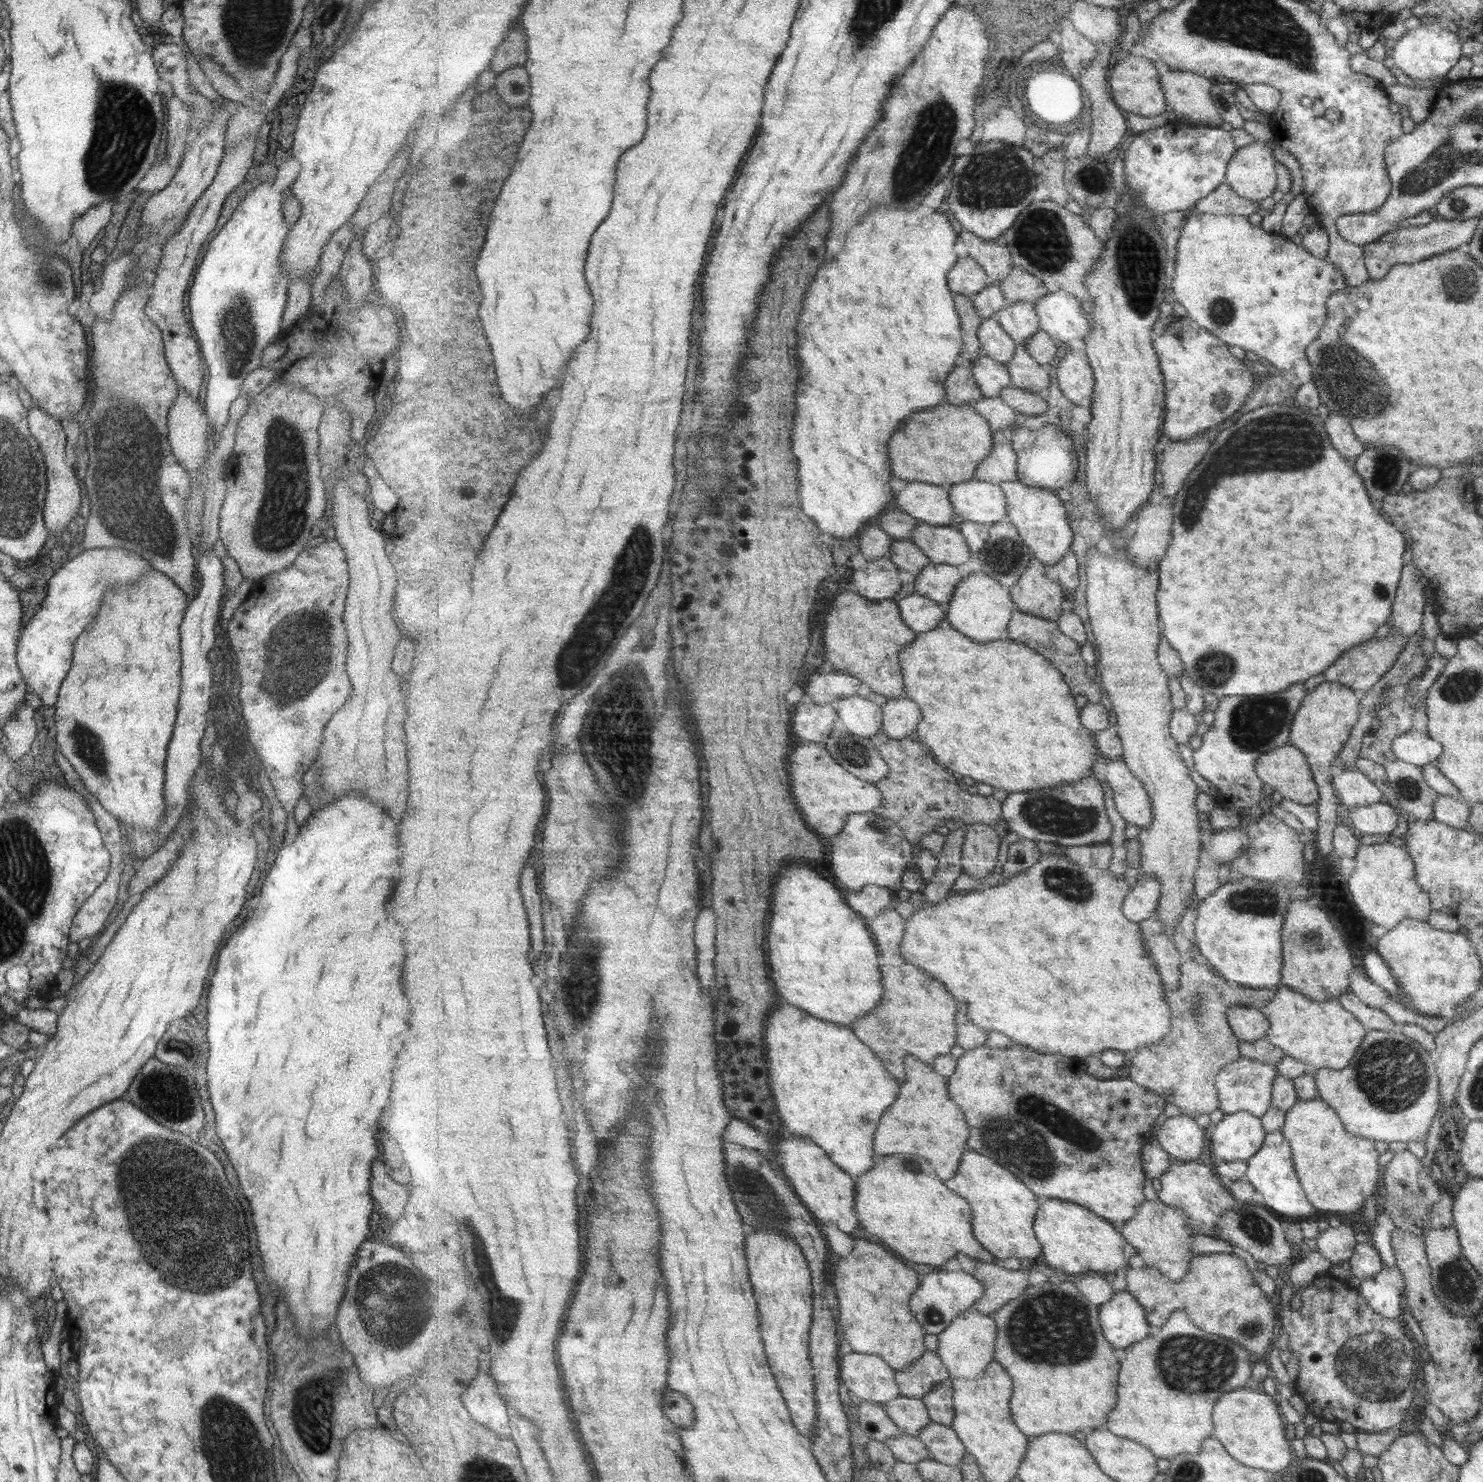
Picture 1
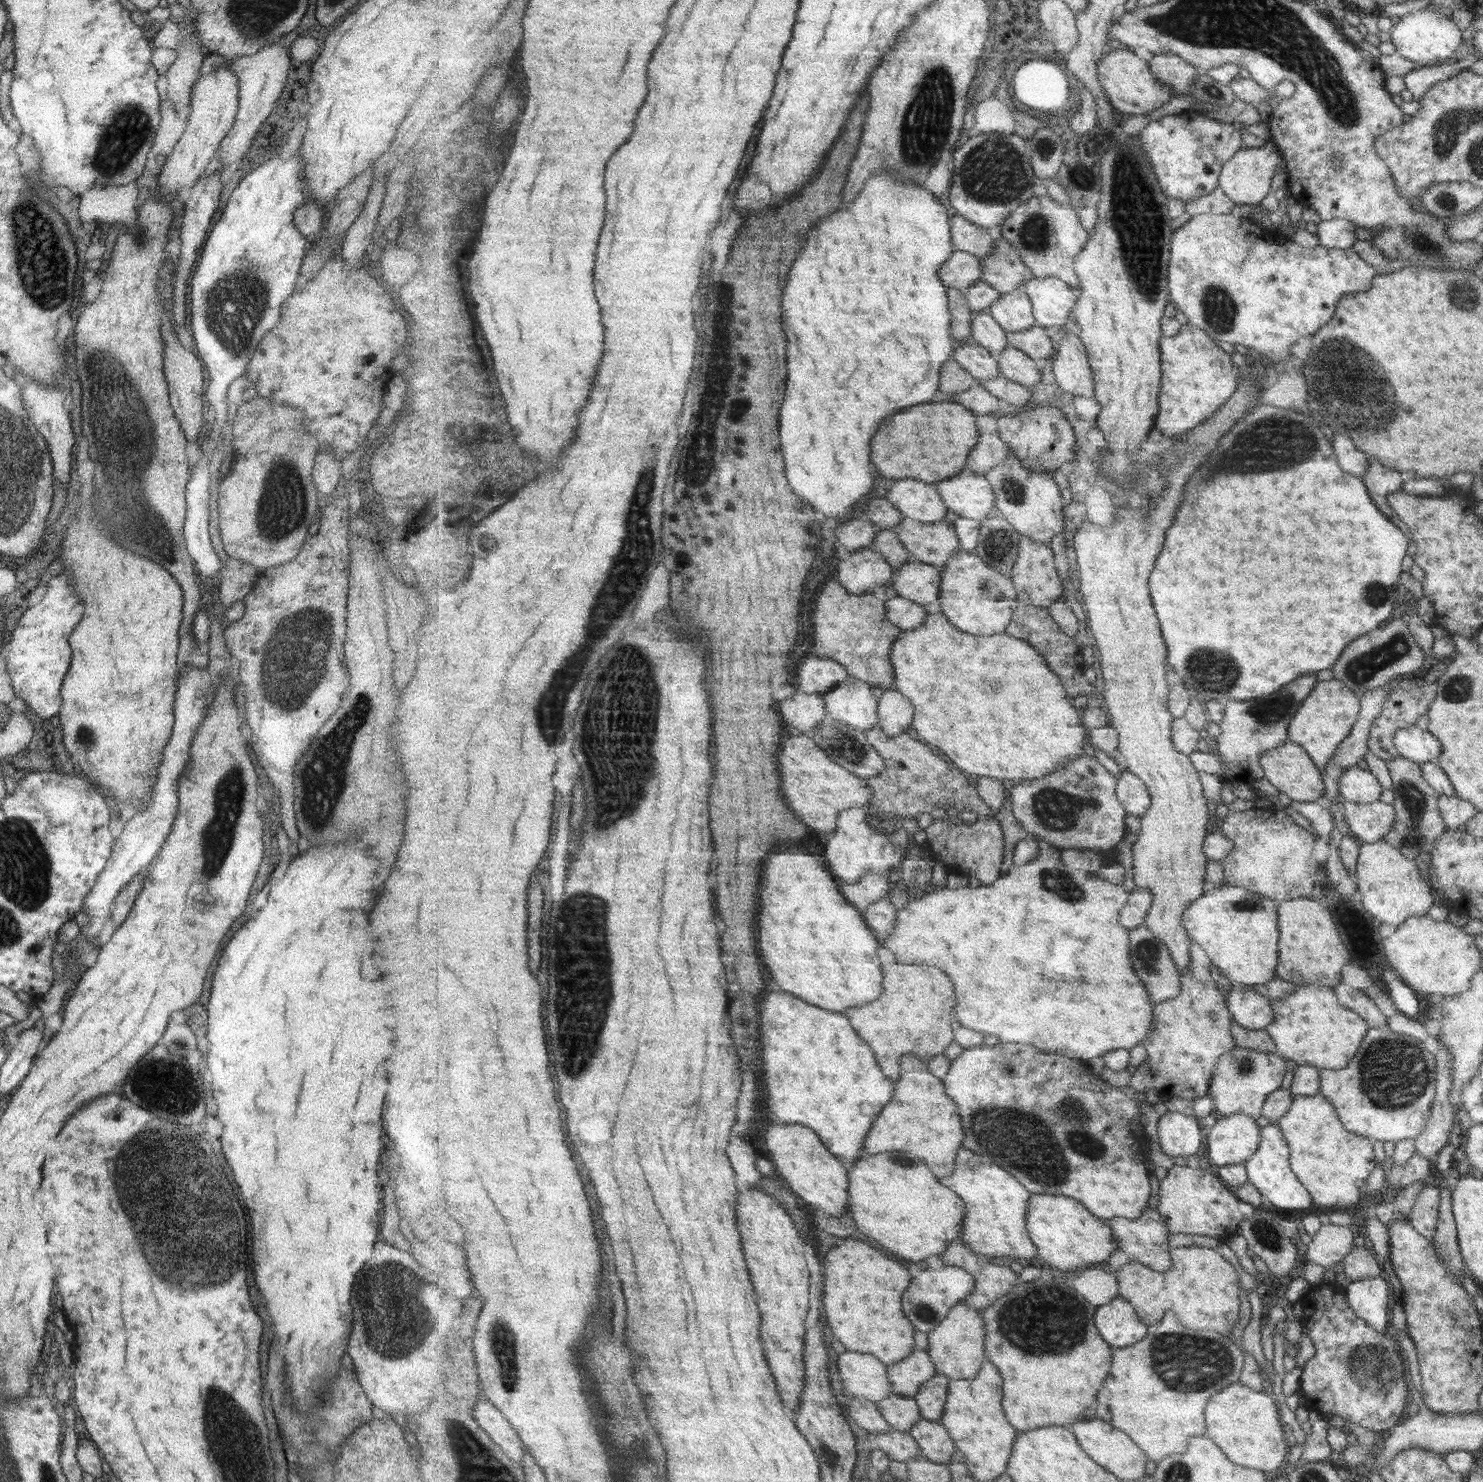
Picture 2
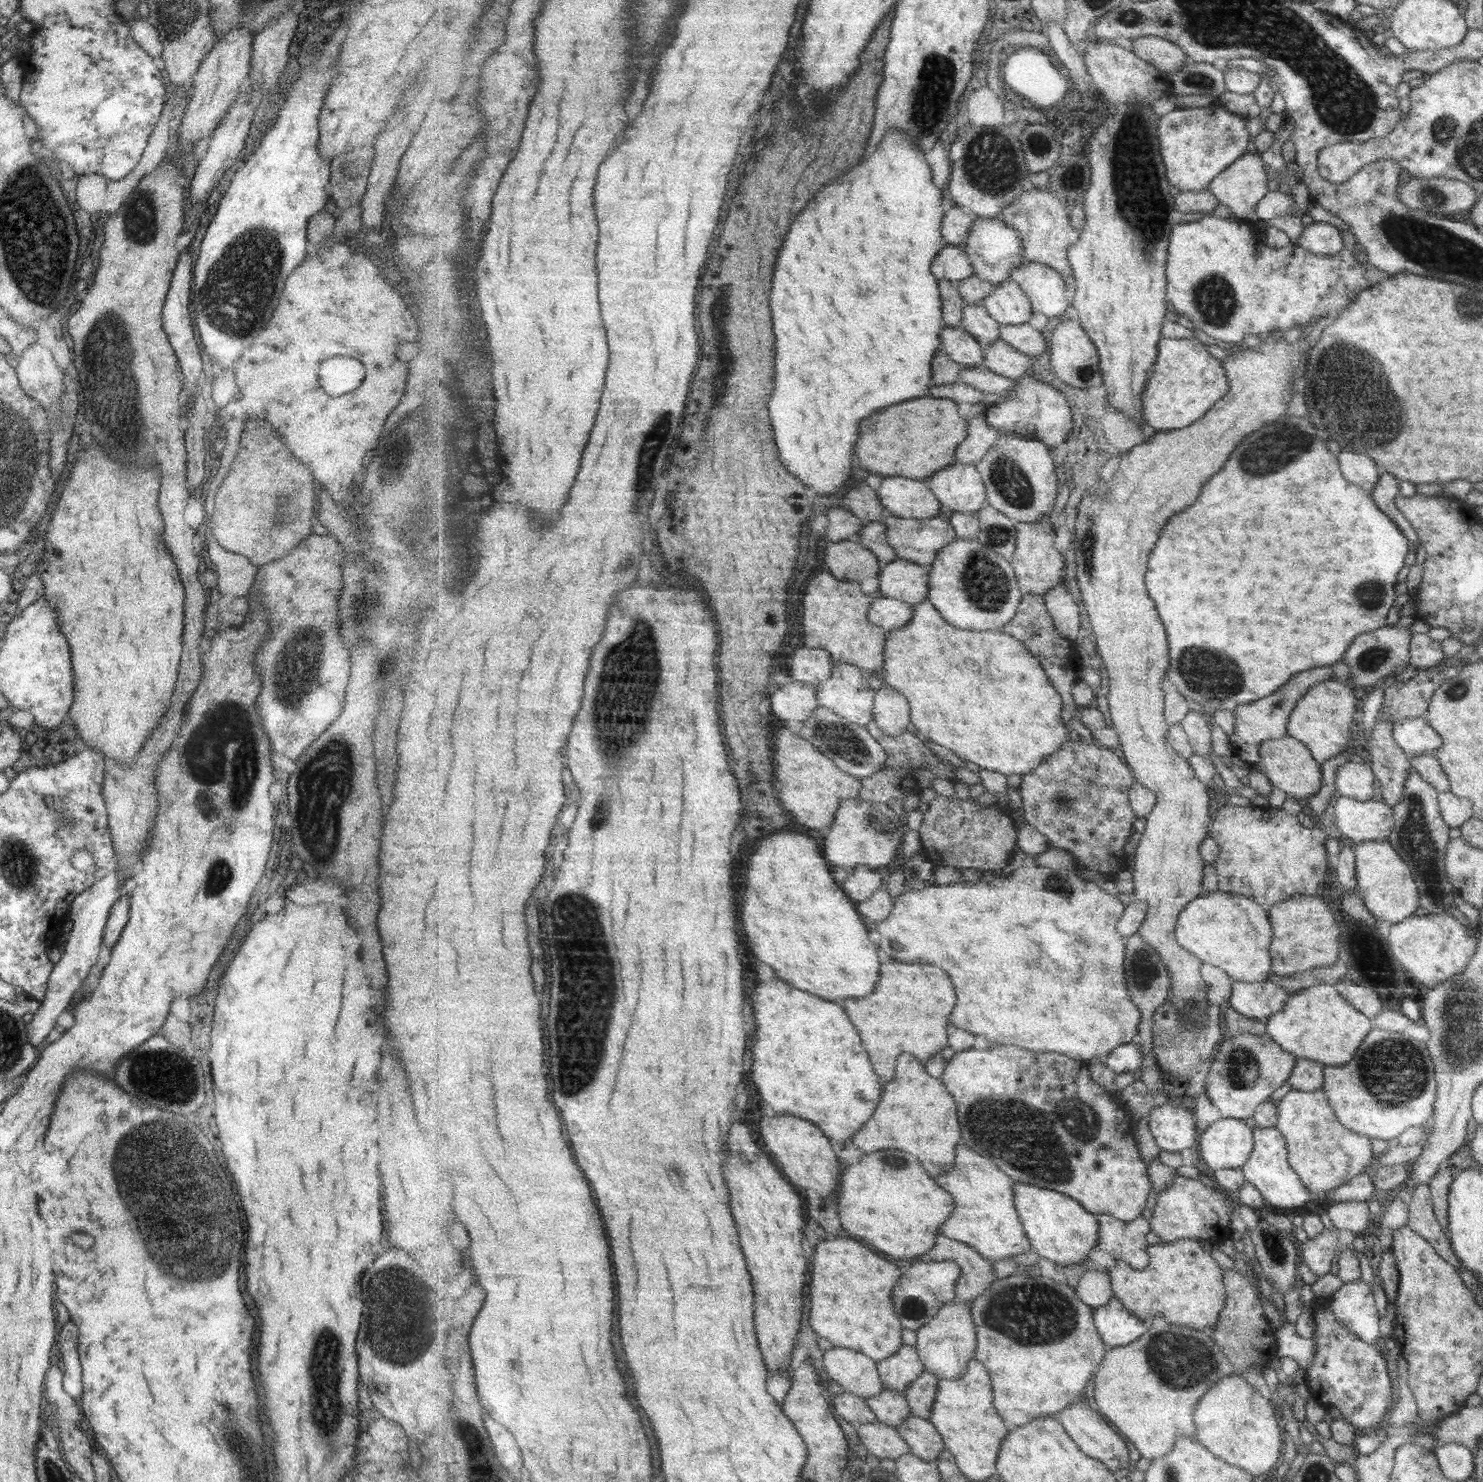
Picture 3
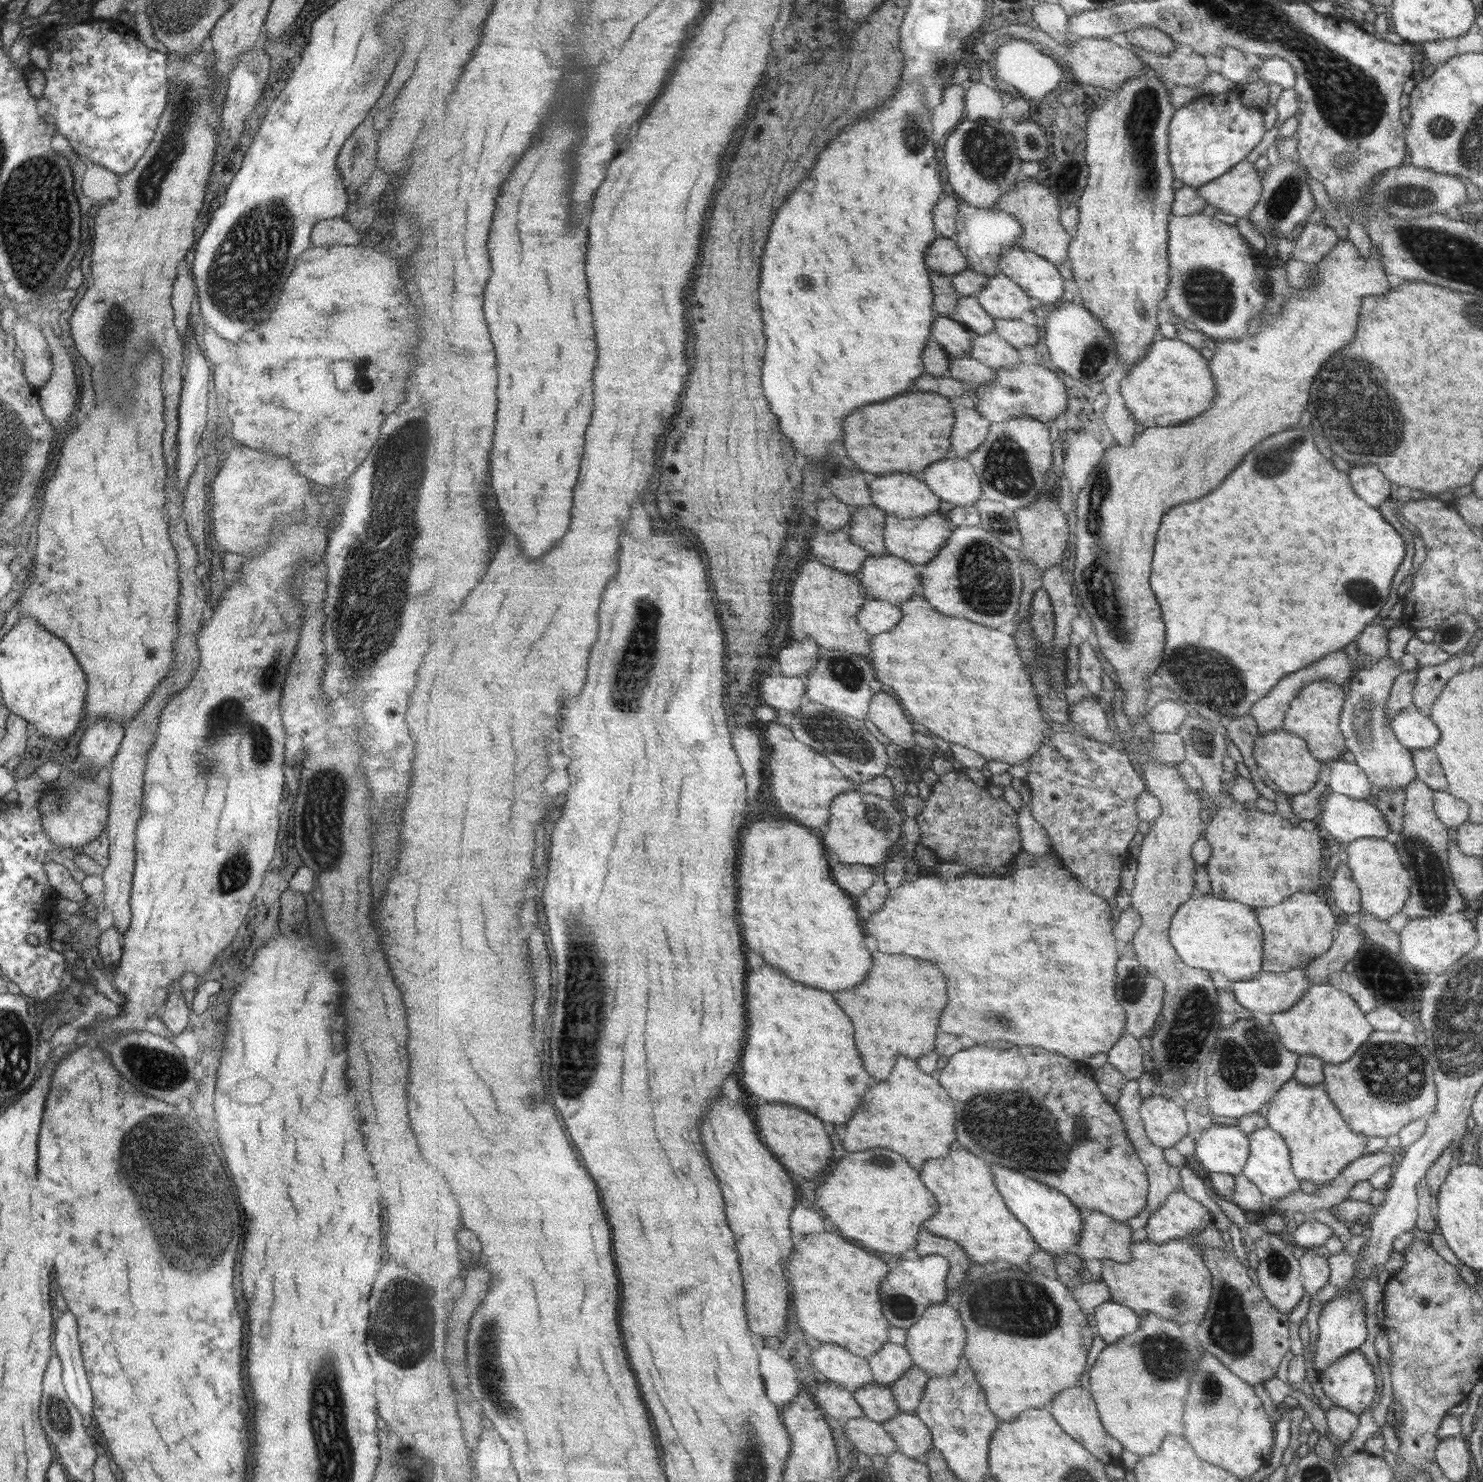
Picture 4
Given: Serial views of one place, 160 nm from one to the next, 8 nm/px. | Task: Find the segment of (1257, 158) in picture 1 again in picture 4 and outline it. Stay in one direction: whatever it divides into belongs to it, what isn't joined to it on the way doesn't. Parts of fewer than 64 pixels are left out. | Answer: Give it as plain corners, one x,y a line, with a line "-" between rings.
1249,162
1233,165
1223,177
1198,190
1208,204
1219,212
1245,218
1260,200
1261,186

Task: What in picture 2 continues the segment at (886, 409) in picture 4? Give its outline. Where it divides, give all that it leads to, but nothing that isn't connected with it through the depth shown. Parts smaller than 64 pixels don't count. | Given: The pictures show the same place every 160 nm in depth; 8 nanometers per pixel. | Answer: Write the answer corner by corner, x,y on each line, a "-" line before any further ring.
955,400
943,404
921,404
913,406
911,412
895,414
881,424
877,438
873,438
873,462
887,478
911,476
932,485
953,478
967,468
968,458
980,441
975,416
976,414

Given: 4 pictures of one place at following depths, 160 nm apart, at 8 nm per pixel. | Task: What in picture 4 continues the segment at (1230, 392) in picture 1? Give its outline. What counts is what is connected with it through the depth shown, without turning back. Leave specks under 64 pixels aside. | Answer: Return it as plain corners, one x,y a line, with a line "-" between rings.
1158,337
1148,349
1146,356
1131,372
1125,372
1121,381
1121,394
1127,406
1145,426
1179,426
1191,418
1199,418
1207,412
1217,397
1211,362
1201,355
1199,349
1179,339

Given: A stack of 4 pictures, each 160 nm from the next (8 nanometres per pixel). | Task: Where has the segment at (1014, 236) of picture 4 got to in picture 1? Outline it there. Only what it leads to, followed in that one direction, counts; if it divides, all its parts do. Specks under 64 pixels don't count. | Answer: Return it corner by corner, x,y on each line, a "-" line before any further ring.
1015,265
1012,266
1011,275
1002,280
999,286
1003,289
1008,304
1026,300
1035,305
1049,291
1046,284
1040,278
1037,278
1037,275

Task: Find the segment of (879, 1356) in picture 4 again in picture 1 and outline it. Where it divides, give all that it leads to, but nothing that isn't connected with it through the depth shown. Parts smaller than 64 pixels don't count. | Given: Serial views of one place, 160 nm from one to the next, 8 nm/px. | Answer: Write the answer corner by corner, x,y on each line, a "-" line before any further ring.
927,1350
910,1368
896,1371
896,1381
903,1396
922,1399
940,1382
950,1378
950,1372
936,1351

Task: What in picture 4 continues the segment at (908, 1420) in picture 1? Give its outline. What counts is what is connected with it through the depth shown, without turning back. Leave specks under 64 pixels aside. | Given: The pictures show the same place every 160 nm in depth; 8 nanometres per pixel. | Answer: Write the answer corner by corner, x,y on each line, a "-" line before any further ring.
877,1382
868,1384
854,1392
854,1397
864,1408
866,1416
878,1423
895,1418
901,1411
896,1396
888,1385

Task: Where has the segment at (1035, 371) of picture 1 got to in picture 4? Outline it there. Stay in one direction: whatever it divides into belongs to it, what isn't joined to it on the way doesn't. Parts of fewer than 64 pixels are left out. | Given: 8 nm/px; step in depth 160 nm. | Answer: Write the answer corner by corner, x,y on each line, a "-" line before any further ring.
972,331
971,357
988,364
995,371
1006,366
1017,366
1022,362
1022,351
1007,342
996,331
991,334
979,334

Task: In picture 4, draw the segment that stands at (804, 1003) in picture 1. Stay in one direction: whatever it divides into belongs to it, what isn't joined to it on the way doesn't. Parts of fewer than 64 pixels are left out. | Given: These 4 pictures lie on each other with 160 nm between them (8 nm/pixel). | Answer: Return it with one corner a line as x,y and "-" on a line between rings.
759,820
755,824
749,824
746,830
743,831
741,839
741,856
738,858
738,877
740,895
742,898
740,904
740,913
742,914
741,922
742,929
744,930
745,942
747,948
753,948
755,953
759,952
769,964
778,967
783,973
788,975
789,978
805,983
807,986
813,986
813,988
819,988
819,990
825,990
825,992
839,992
839,990
851,990
853,986
861,984
871,966
873,966
873,958
871,954
867,952
867,946
865,946
865,934
861,930
861,924
859,924
859,916
857,916
857,910
855,910
855,902
847,896
847,891
835,884
835,879
831,876
831,866
829,860
825,856
826,846
823,846
823,854
821,854
821,841
815,834
811,834
805,826
799,826
799,824
793,824
793,822
783,822
783,820
777,820
777,822
765,822
765,820

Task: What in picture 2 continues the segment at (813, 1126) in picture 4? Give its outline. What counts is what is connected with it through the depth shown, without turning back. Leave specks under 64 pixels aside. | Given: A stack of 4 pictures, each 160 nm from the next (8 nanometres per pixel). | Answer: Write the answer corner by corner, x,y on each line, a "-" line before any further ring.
773,1122
763,1139
775,1166
776,1176
793,1193
829,1216
843,1216
849,1200
849,1178
843,1163
825,1147
819,1134
808,1126

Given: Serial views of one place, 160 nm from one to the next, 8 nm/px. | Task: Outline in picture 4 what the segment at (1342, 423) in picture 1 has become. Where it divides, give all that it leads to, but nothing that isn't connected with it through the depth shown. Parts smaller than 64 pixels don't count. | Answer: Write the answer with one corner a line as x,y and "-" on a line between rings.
1352,465
1347,473
1353,492
1369,506
1378,508
1389,497
1391,481
1373,465

